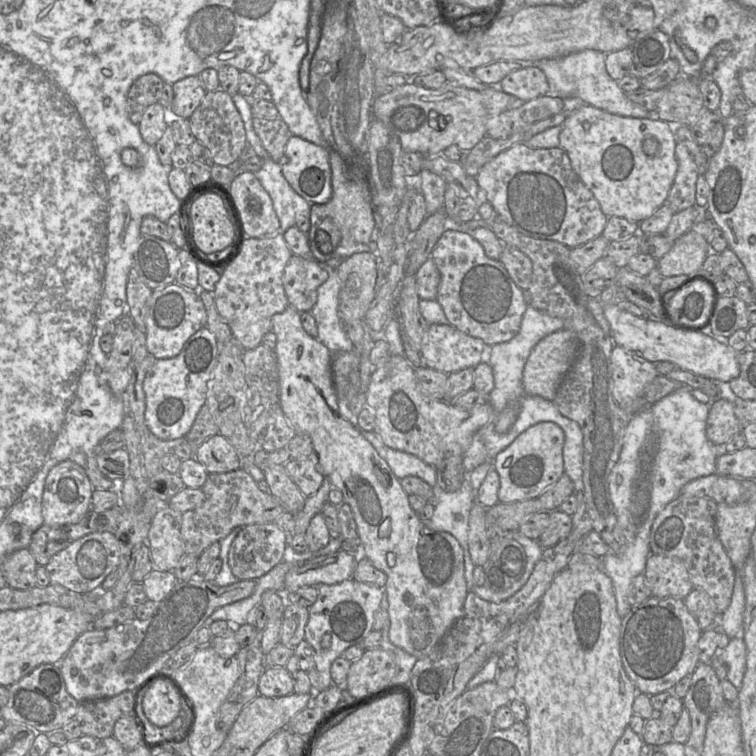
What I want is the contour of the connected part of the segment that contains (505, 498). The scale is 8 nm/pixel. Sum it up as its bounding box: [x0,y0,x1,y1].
[493,422,564,503]

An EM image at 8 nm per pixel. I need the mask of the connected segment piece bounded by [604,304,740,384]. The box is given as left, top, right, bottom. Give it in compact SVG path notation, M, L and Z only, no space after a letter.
M614 304L604 306L604 316L610 324L610 336L614 344L649 362L671 362L681 370L720 384L728 384L740 373L739 353L727 344L726 339L715 338L704 331L677 330L664 324L660 319L641 318Z

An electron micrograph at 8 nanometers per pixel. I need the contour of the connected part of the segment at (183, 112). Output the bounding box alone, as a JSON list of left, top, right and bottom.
[169,75,207,119]

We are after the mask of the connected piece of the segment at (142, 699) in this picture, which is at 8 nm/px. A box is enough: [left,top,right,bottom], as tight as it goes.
[136,680,181,727]

